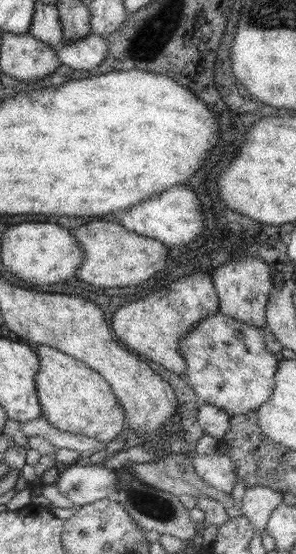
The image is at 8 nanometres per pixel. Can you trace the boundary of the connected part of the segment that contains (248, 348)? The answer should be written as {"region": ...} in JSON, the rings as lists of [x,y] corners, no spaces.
{"region":[[[221,309],[207,314],[188,333],[179,337],[178,349],[187,368],[183,377],[199,404],[211,403],[227,413],[241,415],[257,410],[273,395],[275,374],[280,361],[267,351],[263,327],[225,316]]]}

